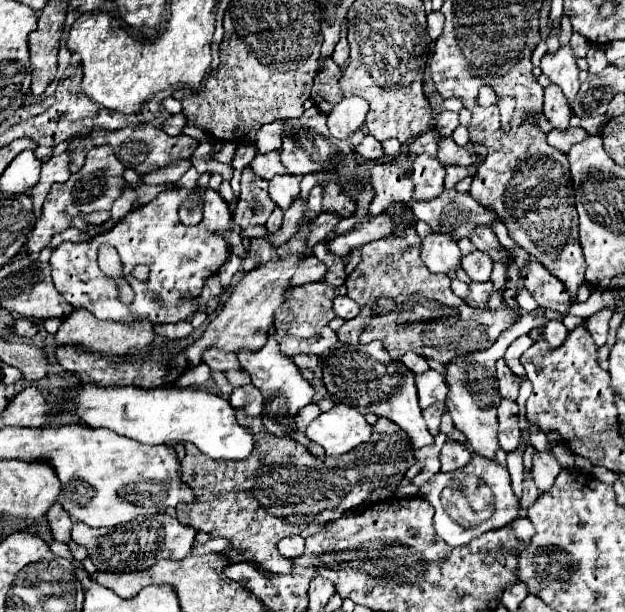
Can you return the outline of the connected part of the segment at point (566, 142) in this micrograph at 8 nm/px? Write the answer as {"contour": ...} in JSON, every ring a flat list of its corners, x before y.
{"contour":[[571,127,571,129,567,129,567,131,551,129,551,131,547,133,547,143,549,143,551,147,555,147,557,151,561,151,561,153,567,155,573,145,577,145,579,141,583,141,583,137,587,137,587,133,585,133,583,129,575,129,575,127]]}

